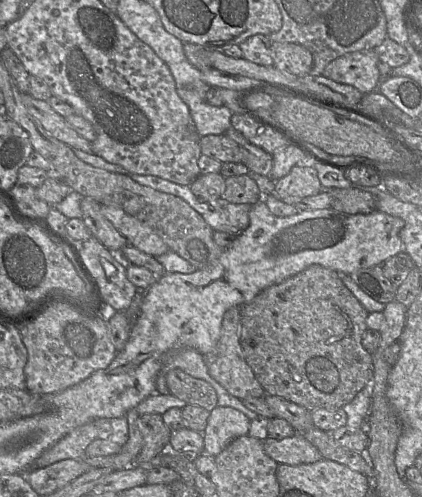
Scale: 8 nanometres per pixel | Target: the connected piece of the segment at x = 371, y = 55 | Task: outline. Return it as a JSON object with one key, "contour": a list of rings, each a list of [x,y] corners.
{"contour":[[[374,50],[347,53],[331,61],[322,75],[356,88],[362,95],[374,91],[380,81],[379,58]]]}

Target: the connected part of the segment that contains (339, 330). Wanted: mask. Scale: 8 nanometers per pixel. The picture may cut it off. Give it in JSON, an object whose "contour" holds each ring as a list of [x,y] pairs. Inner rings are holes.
{"contour":[[[313,264],[298,274],[282,281],[281,283],[271,285],[261,291],[249,303],[240,307],[240,345],[243,356],[254,372],[258,382],[263,387],[265,394],[281,397],[285,400],[300,405],[312,412],[315,409],[338,409],[350,403],[356,395],[365,387],[371,386],[373,379],[373,361],[372,354],[362,345],[362,337],[366,329],[366,318],[369,313],[344,285],[340,274],[332,269],[322,265]]]}

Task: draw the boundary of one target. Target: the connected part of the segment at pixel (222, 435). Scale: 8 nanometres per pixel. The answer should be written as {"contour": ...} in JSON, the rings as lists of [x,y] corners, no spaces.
{"contour":[[[216,406],[210,411],[203,432],[203,452],[210,456],[220,454],[234,439],[249,435],[250,420],[232,407]]]}

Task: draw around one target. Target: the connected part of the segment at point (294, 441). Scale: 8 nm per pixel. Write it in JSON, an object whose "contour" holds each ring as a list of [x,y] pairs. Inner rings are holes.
{"contour":[[[300,433],[283,439],[268,438],[262,442],[265,453],[277,464],[309,464],[322,459],[318,449]]]}

